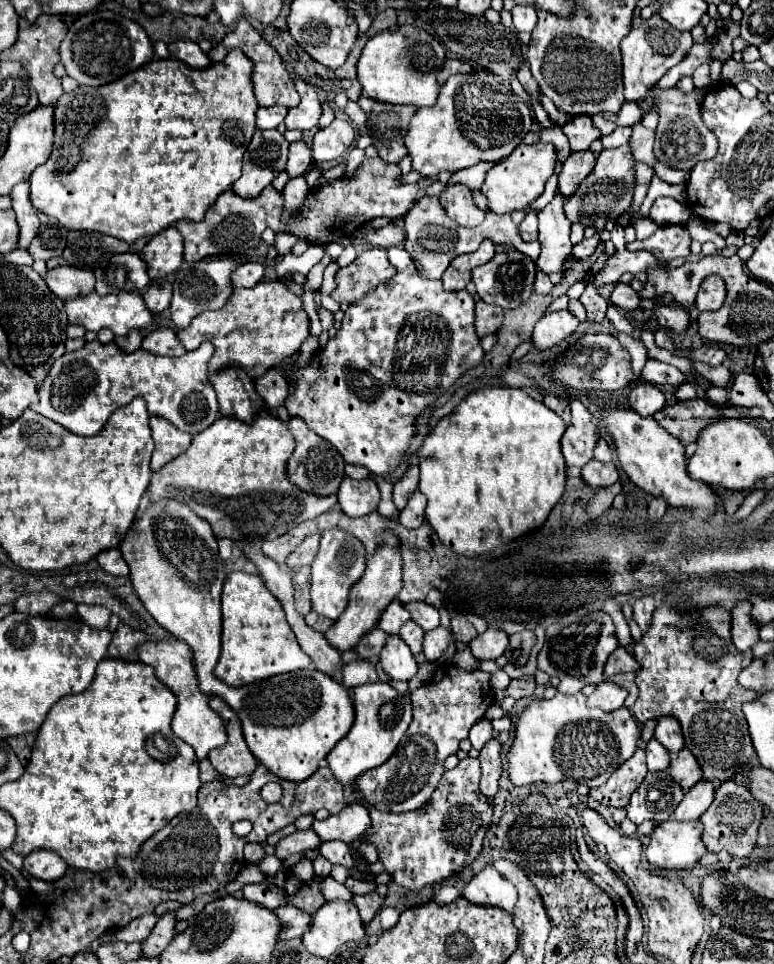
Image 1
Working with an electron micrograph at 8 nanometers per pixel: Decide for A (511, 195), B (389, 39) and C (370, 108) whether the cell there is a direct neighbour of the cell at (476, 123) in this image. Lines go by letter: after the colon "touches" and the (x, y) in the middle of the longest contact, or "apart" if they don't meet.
A: touches (511, 151)
B: touches (435, 101)
C: touches (407, 132)

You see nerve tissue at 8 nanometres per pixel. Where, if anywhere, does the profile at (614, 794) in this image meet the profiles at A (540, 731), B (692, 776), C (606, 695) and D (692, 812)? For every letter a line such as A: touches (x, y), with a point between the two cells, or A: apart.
A: touches (615, 769)
B: apart
C: apart
D: apart

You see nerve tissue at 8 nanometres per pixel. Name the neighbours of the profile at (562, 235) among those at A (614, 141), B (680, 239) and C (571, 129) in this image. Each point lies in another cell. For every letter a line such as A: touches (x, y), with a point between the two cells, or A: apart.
A: apart
B: apart
C: apart

